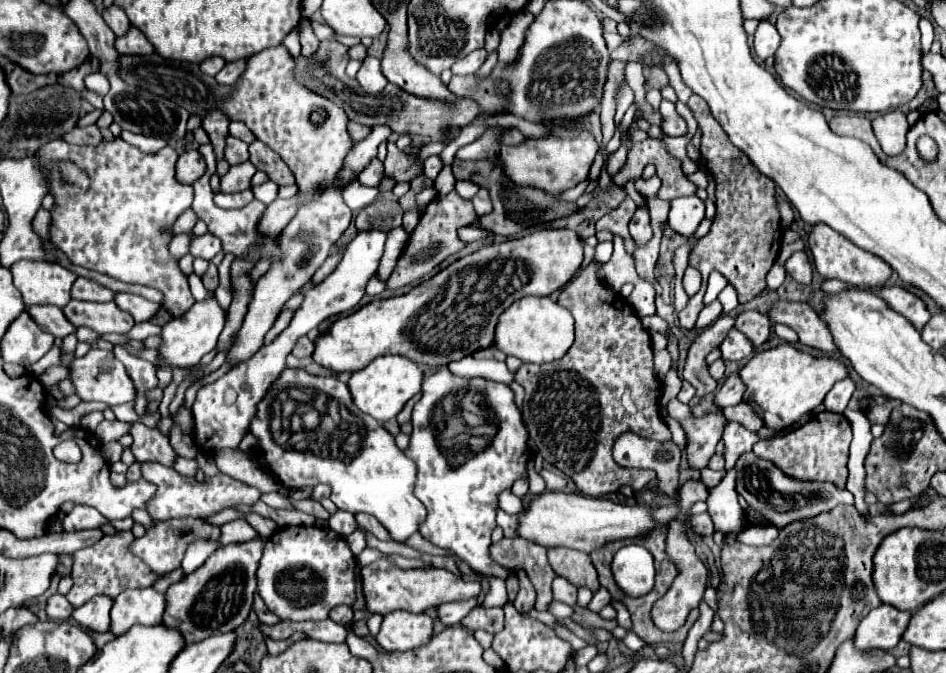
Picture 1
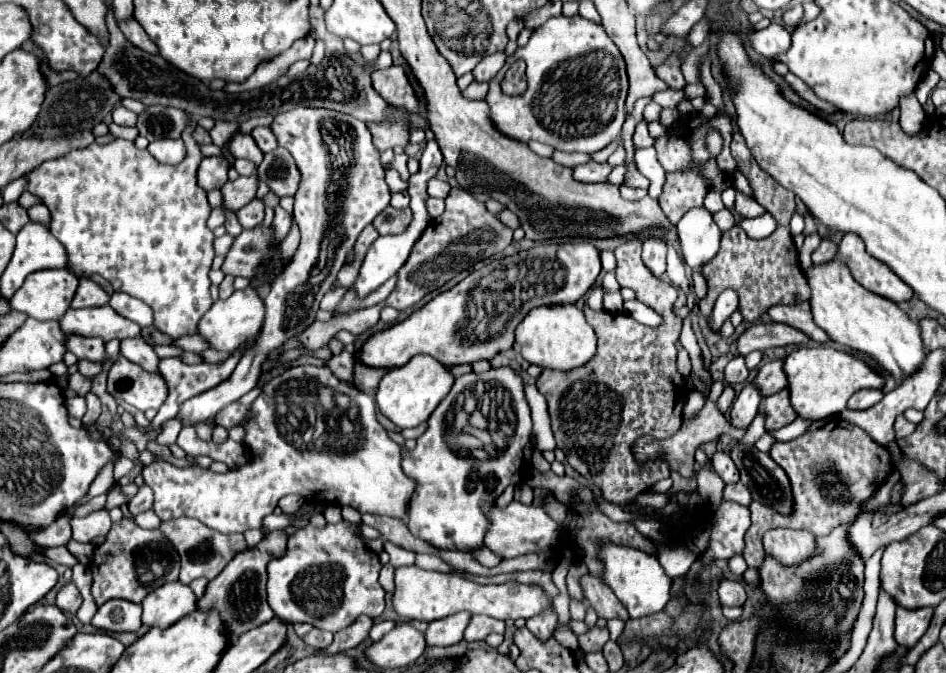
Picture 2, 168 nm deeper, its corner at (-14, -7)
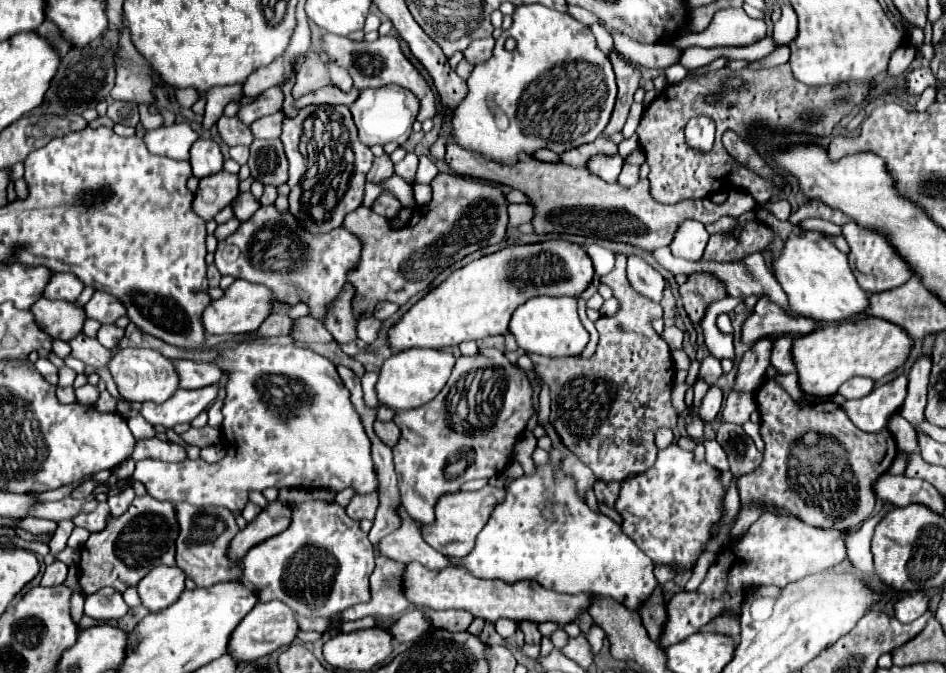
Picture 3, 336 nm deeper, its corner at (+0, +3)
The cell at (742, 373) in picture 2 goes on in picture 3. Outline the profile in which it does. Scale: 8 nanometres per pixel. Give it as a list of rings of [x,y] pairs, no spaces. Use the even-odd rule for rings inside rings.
[[[707,356],[707,358],[703,358],[703,360],[701,360],[701,368],[699,368],[697,380],[699,380],[699,378],[703,378],[709,386],[713,386],[713,384],[719,380],[719,376],[721,376],[721,374],[723,374],[723,370],[721,370],[719,360],[717,360],[717,358],[713,358],[713,356]]]

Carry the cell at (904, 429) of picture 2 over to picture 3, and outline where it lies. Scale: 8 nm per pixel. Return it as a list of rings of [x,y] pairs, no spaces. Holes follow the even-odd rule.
[[[901,414],[893,416],[891,422],[889,422],[889,428],[897,440],[897,446],[901,452],[915,452],[917,450],[917,434],[915,434],[915,428],[905,420],[901,418]]]

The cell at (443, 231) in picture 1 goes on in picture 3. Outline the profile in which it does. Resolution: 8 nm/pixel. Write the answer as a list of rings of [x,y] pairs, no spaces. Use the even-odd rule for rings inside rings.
[[[437,174],[431,186],[433,200],[425,206],[415,206],[409,224],[399,230],[389,228],[385,218],[365,206],[359,206],[345,218],[345,228],[365,242],[361,262],[357,270],[349,274],[349,282],[357,290],[353,300],[355,318],[371,316],[375,304],[383,300],[403,306],[417,292],[425,290],[453,262],[503,240],[509,202],[501,184],[457,174]]]

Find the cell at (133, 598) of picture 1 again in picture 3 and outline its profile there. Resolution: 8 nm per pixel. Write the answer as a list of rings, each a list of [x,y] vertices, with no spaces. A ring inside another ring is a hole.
[[[155,566],[137,586],[143,606],[159,612],[177,602],[185,590],[185,572],[179,566]]]

